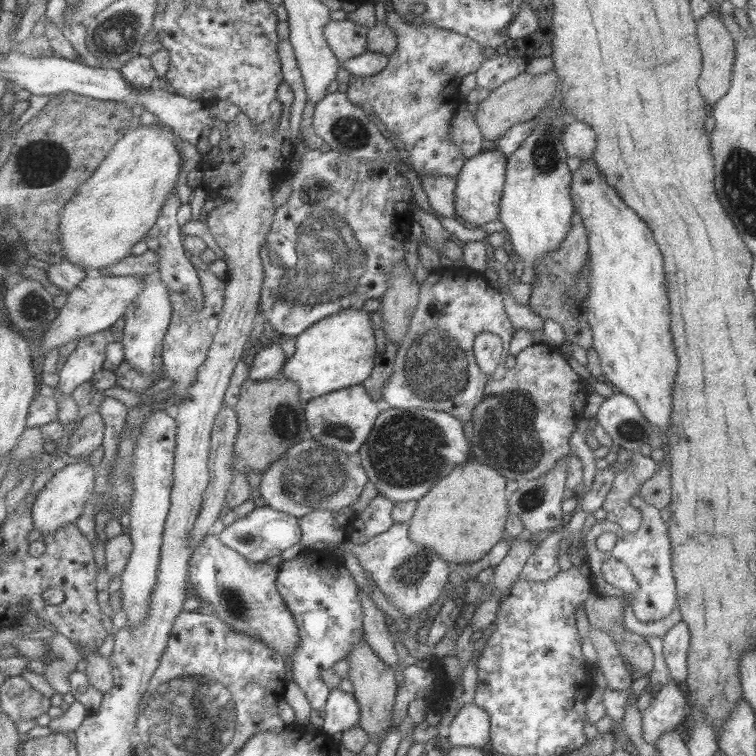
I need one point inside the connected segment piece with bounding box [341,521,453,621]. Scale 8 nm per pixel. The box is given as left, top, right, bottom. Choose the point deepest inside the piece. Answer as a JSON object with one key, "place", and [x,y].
{"place":[412,577]}

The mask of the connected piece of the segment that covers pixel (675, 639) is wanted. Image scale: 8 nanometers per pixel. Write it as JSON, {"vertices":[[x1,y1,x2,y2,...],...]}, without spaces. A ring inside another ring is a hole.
{"vertices":[[678,622,662,637,663,655,672,680,684,682,688,678,688,650,690,650,690,630,686,622]]}

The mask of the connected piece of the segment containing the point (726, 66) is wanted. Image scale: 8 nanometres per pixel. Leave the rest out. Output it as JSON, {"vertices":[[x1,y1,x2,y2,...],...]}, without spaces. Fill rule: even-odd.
{"vertices":[[717,12,706,14,697,21,697,37,702,53,702,70,697,84,708,107,712,108,728,92,730,82,732,82,732,66,736,60,736,43,734,43,732,33,728,32,728,28]]}

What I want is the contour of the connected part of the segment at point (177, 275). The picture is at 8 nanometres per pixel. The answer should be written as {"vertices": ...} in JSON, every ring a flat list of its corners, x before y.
{"vertices":[[177,189,172,192,172,196,168,198,163,213,159,217,156,226,147,236,148,245,152,252,156,252,162,260,162,268,159,271,168,288,174,292,184,292,184,294,192,294,192,306,200,312,200,308,204,308,204,287,202,287,202,277,200,270,192,264,192,260,186,256,186,247,184,244,184,236,182,236,182,226,180,226,179,214,182,208,182,200,177,194]]}

